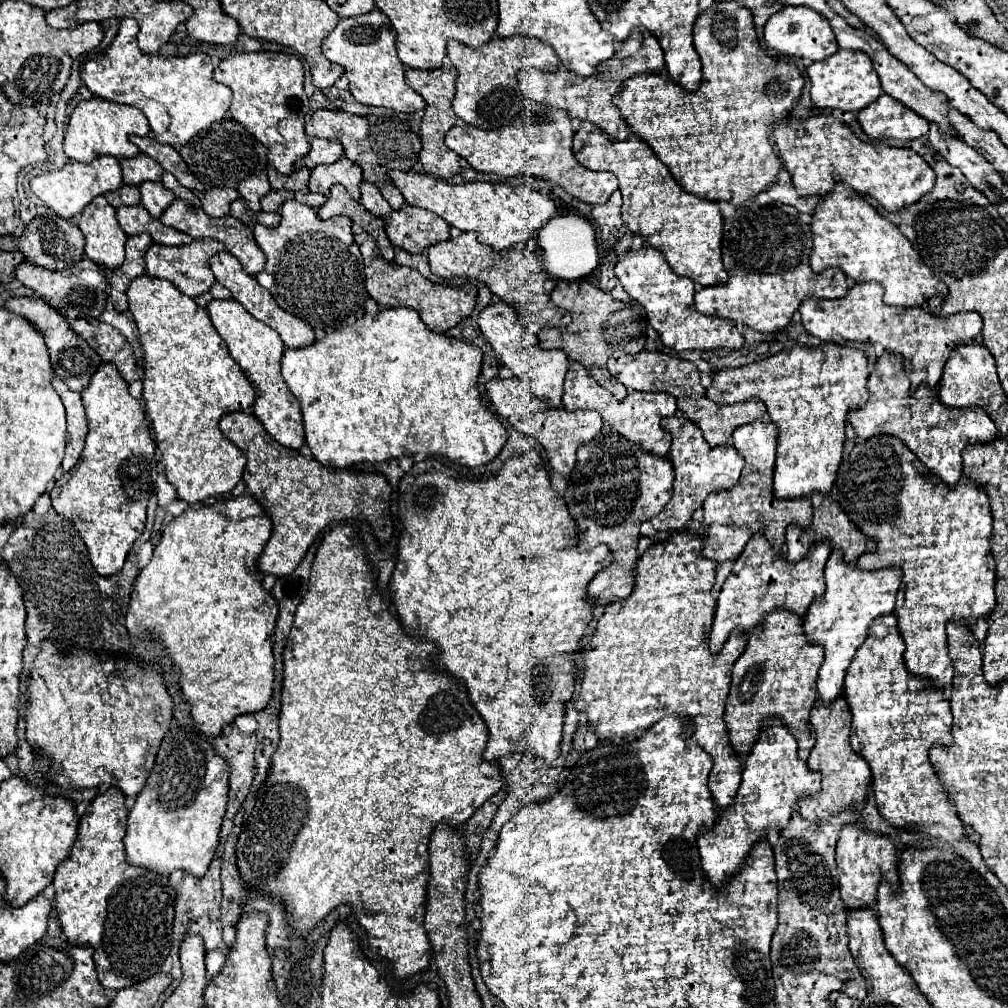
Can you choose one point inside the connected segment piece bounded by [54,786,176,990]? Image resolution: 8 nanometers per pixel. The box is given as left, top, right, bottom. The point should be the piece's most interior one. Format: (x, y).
(125, 913)

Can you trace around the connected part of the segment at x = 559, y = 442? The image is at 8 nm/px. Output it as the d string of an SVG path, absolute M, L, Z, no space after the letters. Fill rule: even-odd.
M510 376L506 380L494 378L486 384L486 392L490 396L490 402L496 410L496 414L510 422L516 430L520 430L526 436L536 438L548 452L548 460L554 472L568 476L576 462L576 450L590 442L600 430L602 430L602 416L598 412L568 412L564 408L548 408L538 396L528 388L528 382Z

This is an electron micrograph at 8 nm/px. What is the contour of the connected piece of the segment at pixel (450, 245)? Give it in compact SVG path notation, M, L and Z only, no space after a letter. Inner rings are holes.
M462 232L458 238L448 238L444 242L438 242L434 246L428 246L428 258L430 258L430 268L434 274L450 280L450 278L468 278L468 280L478 280L484 282L492 294L500 296L506 304L510 304L522 322L524 328L530 328L538 332L542 326L566 326L570 324L570 314L558 306L552 304L550 296L544 292L542 284L548 278L544 272L544 264L540 260L540 254L532 250L516 250L516 248L506 248L506 250L492 250L476 240L474 232Z

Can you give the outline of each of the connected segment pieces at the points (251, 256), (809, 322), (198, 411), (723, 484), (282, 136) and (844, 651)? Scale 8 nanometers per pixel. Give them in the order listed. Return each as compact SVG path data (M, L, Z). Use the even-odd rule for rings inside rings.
M176 198L176 200L170 204L170 208L164 210L164 214L160 216L160 220L162 220L166 226L172 226L172 228L176 228L176 230L180 230L180 232L186 232L186 234L192 236L192 238L212 238L212 240L222 242L222 244L226 246L226 250L228 250L230 254L234 254L234 256L240 260L240 264L244 266L244 270L246 270L250 276L256 276L256 274L264 268L266 258L264 258L262 250L256 246L256 240L254 240L252 230L250 230L244 222L232 218L230 214L228 214L228 216L222 216L222 218L210 218L210 216L206 216L206 212L204 212L202 208L192 208L192 206L186 204L184 200Z
M854 284L844 298L824 300L824 298L806 298L800 304L802 324L808 334L820 340L832 342L880 342L888 352L904 356L906 376L912 380L912 390L918 384L928 382L928 386L938 386L944 364L958 344L968 344L980 336L980 314L978 312L958 312L954 316L938 318L932 316L926 308L892 308L882 302L884 288L880 284Z
M140 276L128 284L126 290L132 318L140 332L140 344L144 348L144 402L146 414L152 422L158 450L162 452L168 482L178 488L178 496L188 504L198 504L210 496L230 494L230 490L242 480L246 456L234 446L218 428L218 420L226 412L248 410L254 404L256 392L242 368L230 358L226 342L214 330L206 308L200 308L190 296L184 296L172 282L164 278Z
M684 416L666 418L662 422L662 428L672 434L672 446L668 452L668 458L674 464L676 480L674 480L672 500L664 506L664 510L658 516L654 516L642 524L642 536L648 536L652 542L664 542L670 536L674 536L676 532L680 532L686 526L686 522L692 518L694 510L698 506L702 506L704 498L712 492L732 488L738 482L740 472L744 468L744 458L736 452L736 448L732 444L710 446L704 440L700 428L692 420L686 420Z
M242 52L222 60L214 70L214 78L230 86L234 94L230 114L252 136L268 146L268 162L282 174L292 172L294 162L304 158L310 148L310 142L304 134L304 118L310 106L302 88L302 62L284 52Z
M832 552L826 562L824 578L826 592L824 596L820 596L820 600L814 600L810 604L804 618L804 632L810 642L820 644L826 652L818 674L818 696L822 702L832 702L842 692L846 670L860 644L866 640L872 620L894 610L902 572L896 566L886 566L880 570L860 570L856 564L844 564L844 556L840 556L840 552Z

